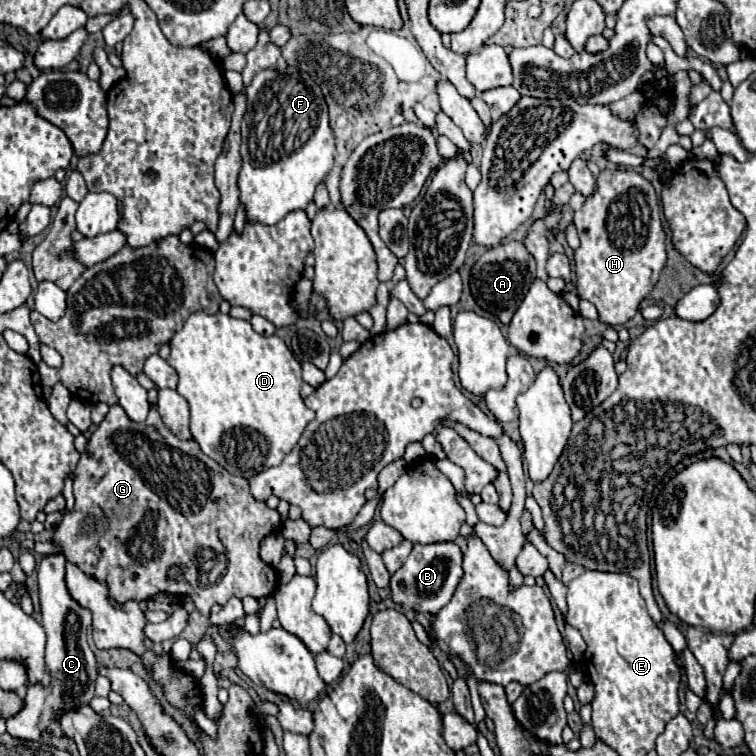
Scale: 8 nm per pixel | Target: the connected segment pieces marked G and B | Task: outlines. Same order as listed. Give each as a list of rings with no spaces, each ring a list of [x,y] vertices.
[[[113,404],[105,416],[105,420],[97,426],[97,430],[91,434],[85,452],[81,452],[81,458],[77,462],[77,468],[73,470],[73,496],[75,496],[75,506],[73,510],[63,510],[63,518],[61,522],[55,526],[55,534],[53,534],[53,544],[61,548],[59,554],[65,556],[67,562],[79,566],[81,572],[85,572],[87,576],[93,576],[95,580],[101,580],[107,584],[109,590],[109,598],[115,600],[117,604],[125,604],[129,600],[141,602],[141,600],[149,600],[157,594],[171,594],[177,598],[183,596],[191,596],[195,608],[207,616],[211,612],[213,604],[227,604],[231,596],[243,600],[245,596],[251,596],[255,600],[259,598],[267,598],[271,596],[277,586],[279,586],[279,578],[273,566],[265,564],[259,558],[259,542],[273,532],[273,528],[281,528],[281,520],[279,520],[279,512],[271,510],[265,502],[257,502],[251,492],[249,492],[249,484],[245,478],[233,476],[229,472],[225,472],[213,458],[205,456],[199,448],[199,444],[195,440],[179,440],[163,422],[161,416],[157,412],[157,406],[151,404],[149,408],[149,416],[145,422],[133,422],[129,420],[127,412],[119,406]]]
[[[455,542],[415,544],[407,562],[391,576],[391,596],[403,608],[413,608],[425,614],[437,614],[455,594],[463,576],[463,552]]]

